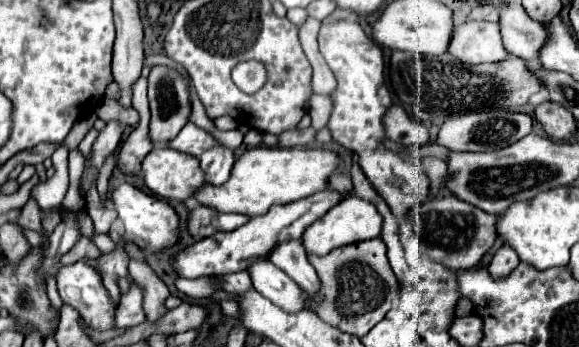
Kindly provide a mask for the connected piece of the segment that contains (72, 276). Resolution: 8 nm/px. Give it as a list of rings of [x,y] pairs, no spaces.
[[[74,262],[58,270],[58,292],[64,302],[80,312],[90,330],[114,328],[116,306],[102,288],[102,276],[86,262]]]

